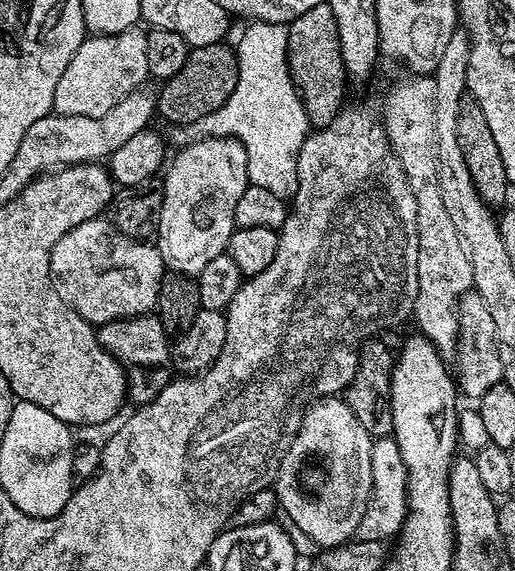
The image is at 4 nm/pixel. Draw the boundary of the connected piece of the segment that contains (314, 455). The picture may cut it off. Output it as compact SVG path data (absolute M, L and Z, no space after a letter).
M340 395L326 396L317 398L312 401L305 409L305 416L301 419L299 430L295 434L295 438L291 442L291 446L287 450L287 454L281 459L281 468L277 471L275 481L275 489L277 492L277 502L280 511L289 515L289 520L306 536L309 540L314 540L318 545L318 549L337 548L341 544L348 544L356 537L357 527L363 518L369 499L373 493L373 474L371 472L371 454L373 453L374 437L370 436L367 430L363 430L363 422L359 422L359 418L355 418L355 414L351 410L351 406L345 403Z

